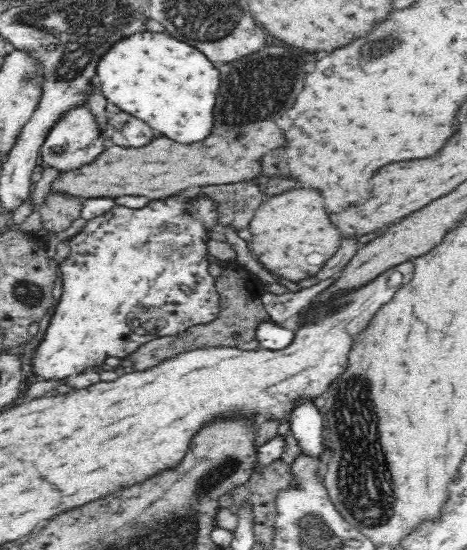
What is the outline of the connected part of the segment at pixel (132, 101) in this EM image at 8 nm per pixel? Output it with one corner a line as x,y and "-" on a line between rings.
144,32
131,38
117,41
99,61
96,69
97,79
101,82
101,91
111,109
124,111
147,123
153,131
163,137
183,145
205,141
215,129
215,99
219,91
219,71
216,65
197,48
177,41
169,35
156,32

